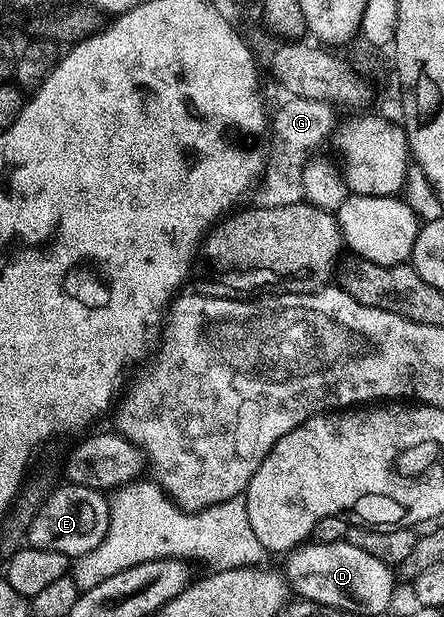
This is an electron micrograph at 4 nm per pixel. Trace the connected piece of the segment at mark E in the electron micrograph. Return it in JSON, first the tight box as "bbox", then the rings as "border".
{"bbox":[27,482,109,558],"border":[[[65,482],[62,488],[54,487],[41,503],[29,527],[27,544],[39,550],[55,550],[70,558],[85,556],[103,542],[108,525],[109,500],[85,484]]]}

